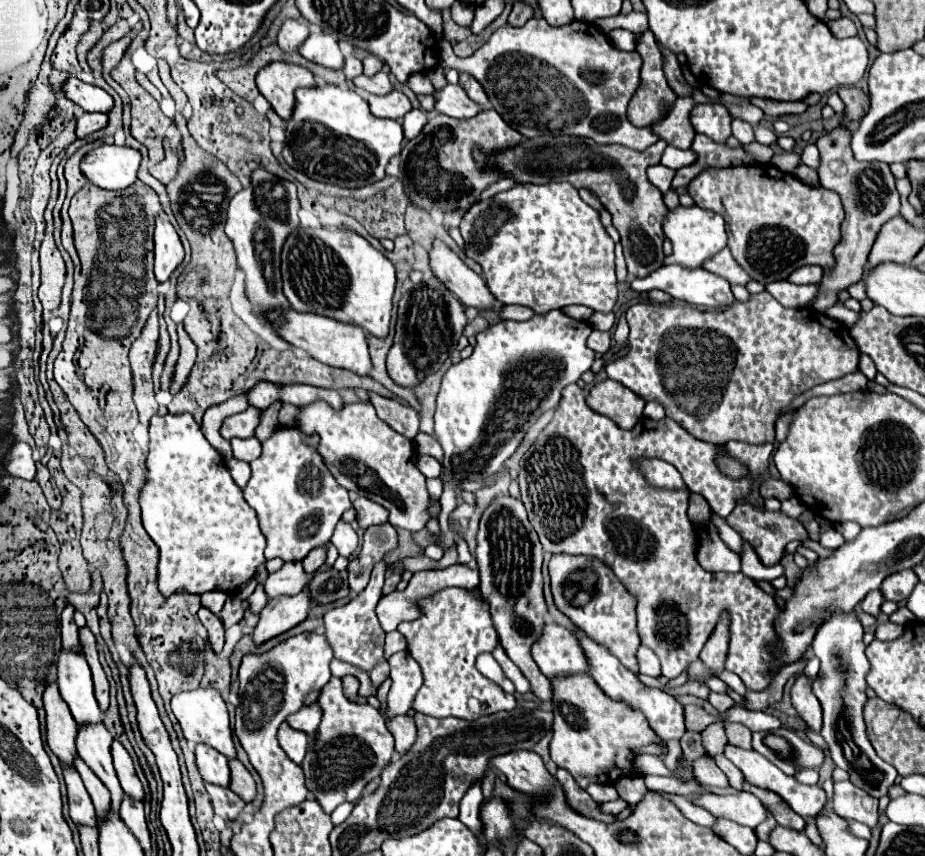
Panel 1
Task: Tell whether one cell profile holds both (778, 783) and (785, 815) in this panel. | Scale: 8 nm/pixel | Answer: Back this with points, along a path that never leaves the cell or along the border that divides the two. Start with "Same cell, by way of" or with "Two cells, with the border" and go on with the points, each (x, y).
Two cells, with the border (744, 782), (762, 788), (762, 790), (769, 790), (774, 792), (774, 794), (778, 794), (796, 814), (805, 819)

